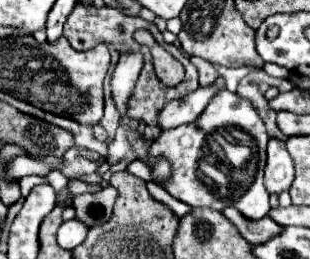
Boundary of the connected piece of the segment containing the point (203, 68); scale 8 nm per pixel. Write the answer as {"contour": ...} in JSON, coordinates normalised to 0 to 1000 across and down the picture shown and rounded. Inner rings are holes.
{"contour":[[[613,224],[613,239],[639,263],[639,278],[645,278],[645,332],[684,332],[690,317],[697,317],[697,301],[703,301],[703,278],[697,278],[697,263],[677,247],[677,239],[665,239],[665,232],[652,232],[652,224]]]}

